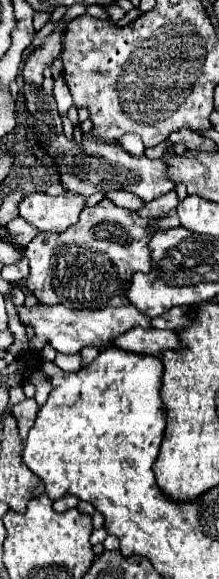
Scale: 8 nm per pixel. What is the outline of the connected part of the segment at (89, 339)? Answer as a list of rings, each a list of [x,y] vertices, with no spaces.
[[[36,305],[36,307],[18,307],[16,309],[20,321],[34,329],[34,337],[30,339],[30,351],[40,353],[44,345],[52,345],[60,353],[78,353],[88,345],[110,345],[114,337],[126,333],[132,327],[150,327],[150,319],[142,315],[132,305],[126,307],[108,307],[108,309],[68,309],[64,305]]]

